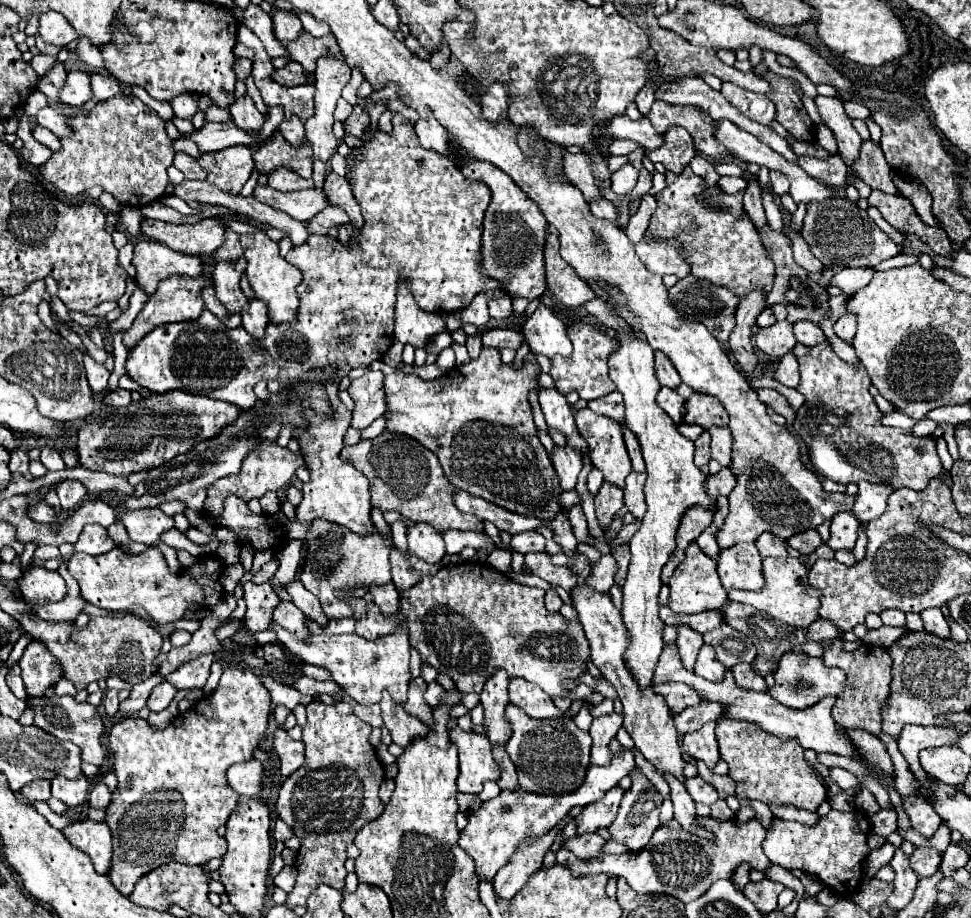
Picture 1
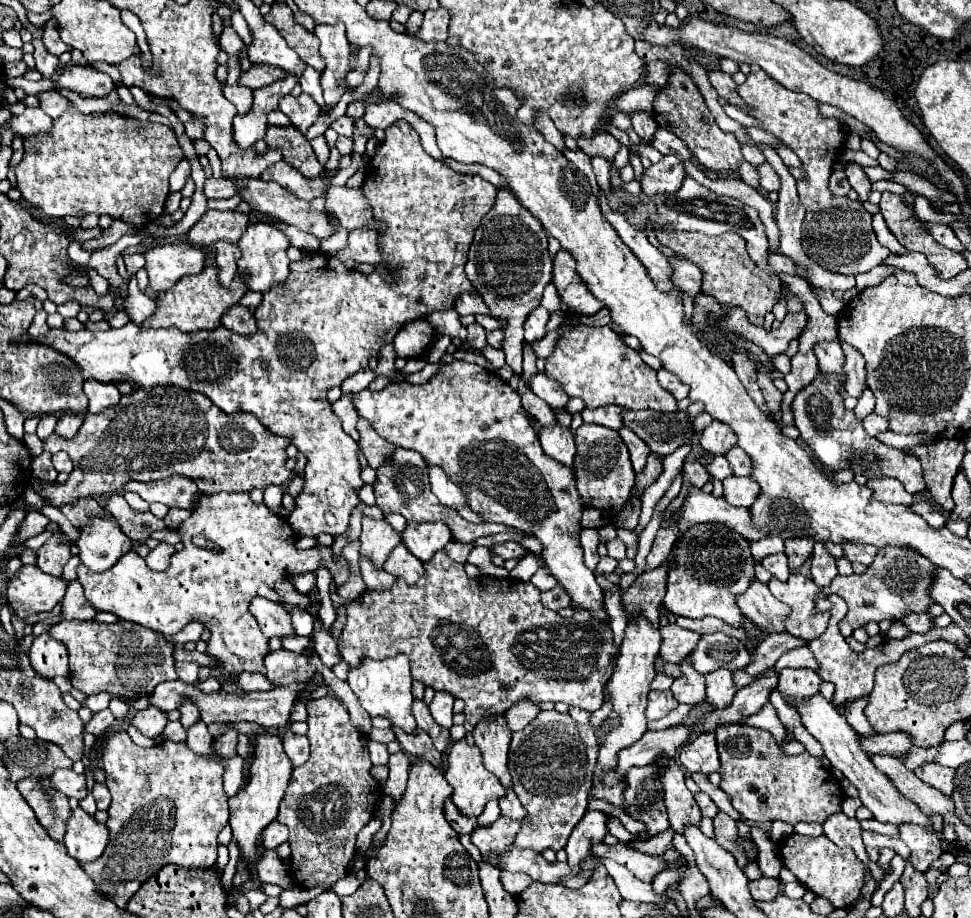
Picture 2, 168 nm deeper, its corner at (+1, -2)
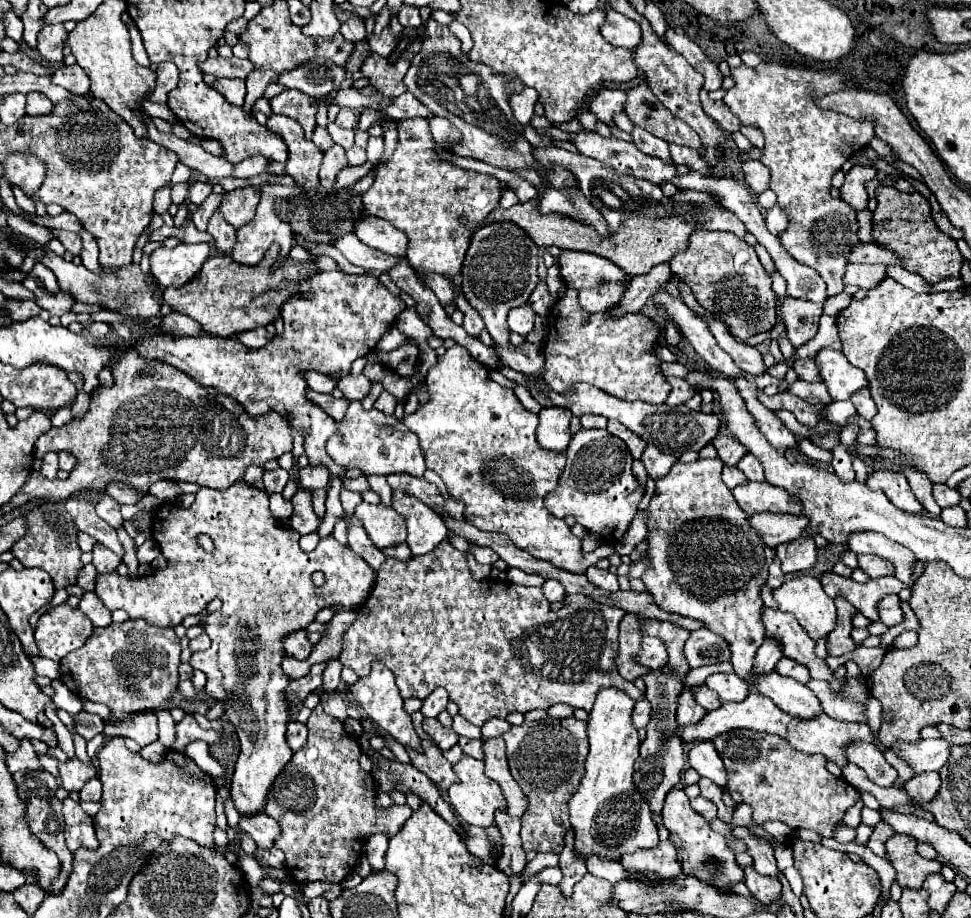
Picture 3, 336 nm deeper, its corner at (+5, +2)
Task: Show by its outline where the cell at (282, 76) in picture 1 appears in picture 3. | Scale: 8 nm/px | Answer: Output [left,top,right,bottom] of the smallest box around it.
[201,58,253,80]

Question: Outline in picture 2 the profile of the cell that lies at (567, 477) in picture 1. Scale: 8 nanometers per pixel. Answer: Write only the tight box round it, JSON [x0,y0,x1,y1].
[539,424,575,466]

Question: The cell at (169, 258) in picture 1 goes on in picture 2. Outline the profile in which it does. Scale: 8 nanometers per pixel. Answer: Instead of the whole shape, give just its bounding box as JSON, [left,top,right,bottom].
[145,242,205,292]

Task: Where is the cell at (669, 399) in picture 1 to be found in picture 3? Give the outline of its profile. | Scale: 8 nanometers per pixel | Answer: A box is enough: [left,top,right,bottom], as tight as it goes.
[543,290,671,404]

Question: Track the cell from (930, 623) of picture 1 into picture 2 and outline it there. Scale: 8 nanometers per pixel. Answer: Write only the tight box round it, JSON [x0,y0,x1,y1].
[901,614,933,632]

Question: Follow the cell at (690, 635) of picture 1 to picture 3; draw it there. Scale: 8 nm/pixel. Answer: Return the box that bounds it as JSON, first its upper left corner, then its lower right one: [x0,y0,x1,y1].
[677,688,707,724]

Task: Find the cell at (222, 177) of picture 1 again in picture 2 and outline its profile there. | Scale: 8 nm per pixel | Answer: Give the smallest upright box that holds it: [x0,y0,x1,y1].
[203,178,237,198]

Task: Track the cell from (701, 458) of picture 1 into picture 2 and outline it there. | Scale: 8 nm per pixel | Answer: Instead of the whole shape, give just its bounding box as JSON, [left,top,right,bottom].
[707,454,733,480]

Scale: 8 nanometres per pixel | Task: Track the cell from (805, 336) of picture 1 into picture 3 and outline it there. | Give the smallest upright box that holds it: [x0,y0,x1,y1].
[815,348,869,400]

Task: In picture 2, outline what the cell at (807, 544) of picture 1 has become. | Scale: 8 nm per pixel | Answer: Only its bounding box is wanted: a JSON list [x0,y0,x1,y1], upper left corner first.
[785,538,813,570]

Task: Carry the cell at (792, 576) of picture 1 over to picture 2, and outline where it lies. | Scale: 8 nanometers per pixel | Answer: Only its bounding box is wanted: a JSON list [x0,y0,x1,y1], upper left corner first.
[769,572,831,642]

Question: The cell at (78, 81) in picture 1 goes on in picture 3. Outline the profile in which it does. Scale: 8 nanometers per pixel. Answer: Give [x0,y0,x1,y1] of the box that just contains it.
[27,92,53,116]

